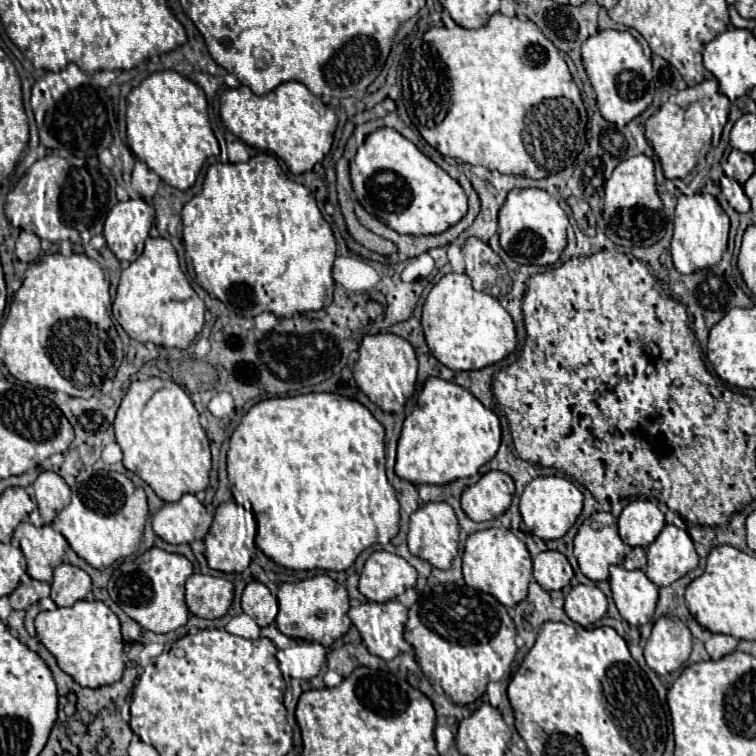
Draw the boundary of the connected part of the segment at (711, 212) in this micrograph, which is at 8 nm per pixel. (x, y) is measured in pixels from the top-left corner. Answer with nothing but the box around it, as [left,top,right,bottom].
[671,193,729,275]

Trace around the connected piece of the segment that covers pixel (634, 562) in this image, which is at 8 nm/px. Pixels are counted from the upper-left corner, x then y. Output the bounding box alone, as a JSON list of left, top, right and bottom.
[623,547,647,571]

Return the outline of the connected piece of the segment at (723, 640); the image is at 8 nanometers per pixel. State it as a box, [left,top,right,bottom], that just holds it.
[705,635,737,661]

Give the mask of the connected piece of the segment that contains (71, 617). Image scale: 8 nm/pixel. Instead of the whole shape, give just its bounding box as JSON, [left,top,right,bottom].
[35,601,125,689]

